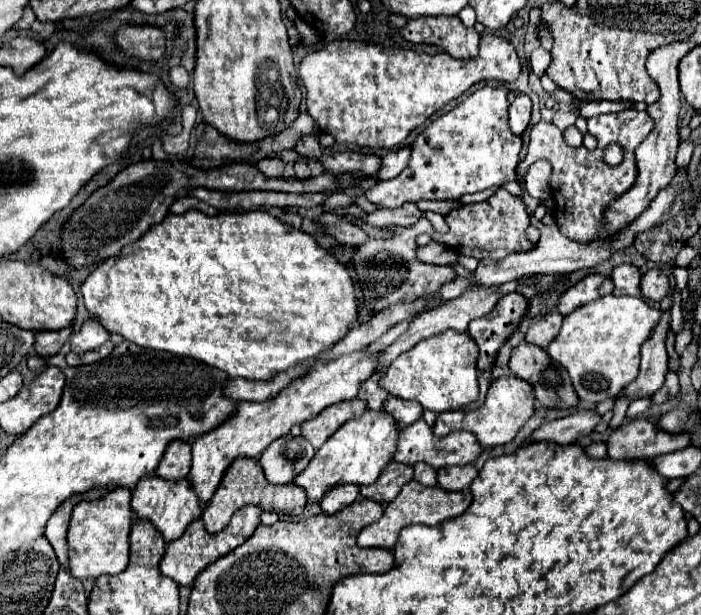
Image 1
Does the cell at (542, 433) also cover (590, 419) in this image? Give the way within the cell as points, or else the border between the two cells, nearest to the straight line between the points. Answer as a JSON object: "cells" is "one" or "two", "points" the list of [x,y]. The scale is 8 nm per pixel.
{"cells":"one","points":[[557,427]]}

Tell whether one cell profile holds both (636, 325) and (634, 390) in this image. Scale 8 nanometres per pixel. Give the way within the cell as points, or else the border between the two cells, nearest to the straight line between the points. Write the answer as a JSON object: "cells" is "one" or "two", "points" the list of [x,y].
{"cells":"two","points":[[614,399],[622,389],[626,388],[626,385],[629,385],[638,376],[642,345],[653,335],[663,312]]}

